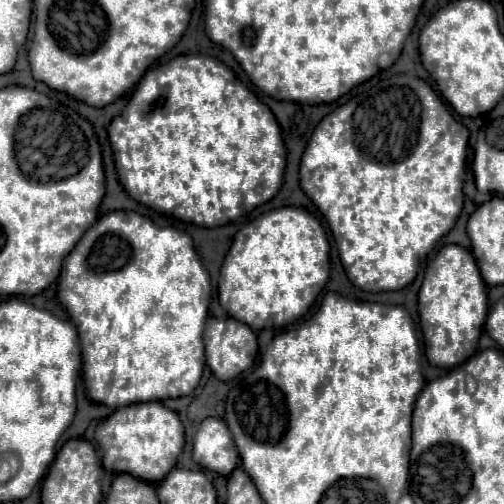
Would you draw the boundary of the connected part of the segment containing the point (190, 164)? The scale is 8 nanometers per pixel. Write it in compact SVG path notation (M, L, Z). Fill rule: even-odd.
M179 55L171 59L169 63L159 65L149 69L145 73L145 77L139 81L131 101L127 103L127 107L111 121L109 125L109 141L115 153L115 167L117 167L117 175L121 185L125 187L125 191L139 203L147 205L149 209L157 211L157 213L169 213L181 221L189 221L201 227L219 227L219 225L227 225L229 221L235 221L237 217L253 211L255 207L267 203L269 199L275 197L275 193L281 189L283 183L283 171L285 171L285 145L281 139L281 131L279 131L279 123L273 117L271 109L267 105L263 105L257 95L253 91L249 91L235 75L233 71L217 61L216 58L205 55Z

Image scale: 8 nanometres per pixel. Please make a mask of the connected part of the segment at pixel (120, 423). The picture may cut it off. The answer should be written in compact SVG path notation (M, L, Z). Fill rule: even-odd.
M162 402L133 403L117 409L95 429L101 461L107 471L129 473L147 483L159 483L177 463L185 445L185 431L179 415Z

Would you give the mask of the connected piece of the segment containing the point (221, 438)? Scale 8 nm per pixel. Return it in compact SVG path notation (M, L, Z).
M209 417L199 425L193 445L193 461L225 477L237 467L239 453L223 419Z

